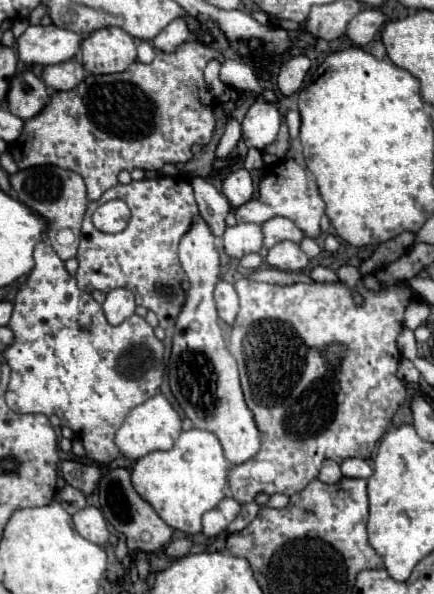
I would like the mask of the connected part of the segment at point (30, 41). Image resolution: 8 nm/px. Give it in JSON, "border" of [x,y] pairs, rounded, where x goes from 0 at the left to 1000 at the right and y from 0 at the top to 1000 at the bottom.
{"border":[[[67,44],[39,67],[39,91],[58,108],[136,108],[164,101],[191,61],[131,44]]]}

